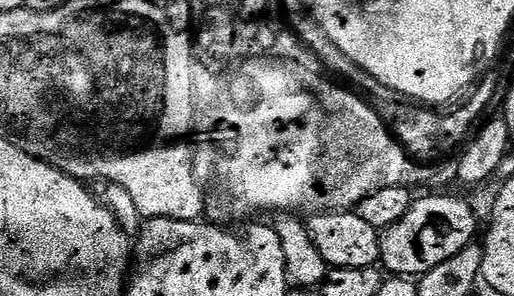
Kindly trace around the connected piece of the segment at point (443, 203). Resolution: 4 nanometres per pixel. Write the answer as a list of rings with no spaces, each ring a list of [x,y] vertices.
[[[448,194],[417,197],[410,212],[380,234],[380,262],[389,275],[422,276],[430,268],[438,268],[438,264],[450,260],[450,256],[458,256],[462,248],[473,245],[475,234],[476,214],[466,199],[451,198]]]

